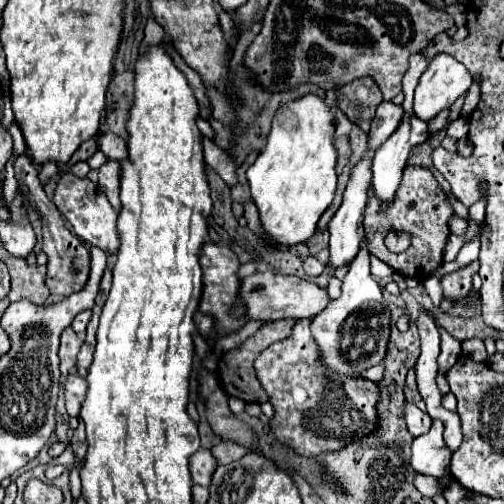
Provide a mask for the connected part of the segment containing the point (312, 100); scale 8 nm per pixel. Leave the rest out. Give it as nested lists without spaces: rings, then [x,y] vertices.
[[[304,94],[298,100],[286,102],[274,114],[268,144],[248,168],[246,176],[262,226],[276,244],[294,246],[308,240],[316,232],[318,218],[332,204],[338,158],[334,136],[336,116],[316,94]]]

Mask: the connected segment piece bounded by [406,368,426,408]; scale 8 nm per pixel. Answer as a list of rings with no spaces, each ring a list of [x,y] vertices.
[[[412,368],[406,376],[406,400],[410,404],[416,404],[418,408],[426,408],[420,392],[418,392],[418,382],[416,382],[416,368]]]

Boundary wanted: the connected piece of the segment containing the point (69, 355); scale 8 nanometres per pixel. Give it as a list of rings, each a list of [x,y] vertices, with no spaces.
[[[66,328],[60,336],[60,372],[62,376],[66,376],[74,368],[80,346],[82,346],[82,338],[72,328]]]

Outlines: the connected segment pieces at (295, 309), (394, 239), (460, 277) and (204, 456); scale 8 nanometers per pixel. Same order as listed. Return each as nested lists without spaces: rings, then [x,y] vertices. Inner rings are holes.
[[[256,272],[252,276],[242,278],[242,294],[246,302],[246,318],[248,320],[280,320],[280,318],[310,318],[324,310],[330,302],[326,288],[320,288],[312,280],[302,280],[298,276],[282,276],[272,272]]]
[[[389,232],[385,238],[385,244],[391,252],[399,253],[410,246],[410,235],[401,232]]]
[[[474,260],[472,264],[444,274],[440,278],[440,286],[442,286],[442,296],[450,298],[450,300],[462,300],[466,296],[466,290],[470,290],[472,286],[472,276],[478,272],[478,260]]]
[[[200,448],[192,458],[190,458],[190,474],[192,474],[192,482],[200,484],[204,488],[210,486],[212,482],[212,474],[218,468],[218,460],[214,458],[214,454],[210,450]]]

